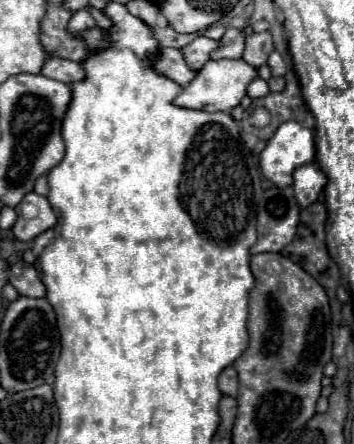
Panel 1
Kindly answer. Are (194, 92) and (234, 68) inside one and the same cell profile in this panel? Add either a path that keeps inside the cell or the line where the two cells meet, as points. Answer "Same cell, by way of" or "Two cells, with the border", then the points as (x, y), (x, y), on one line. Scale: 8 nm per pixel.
Same cell, by way of (199, 93)

